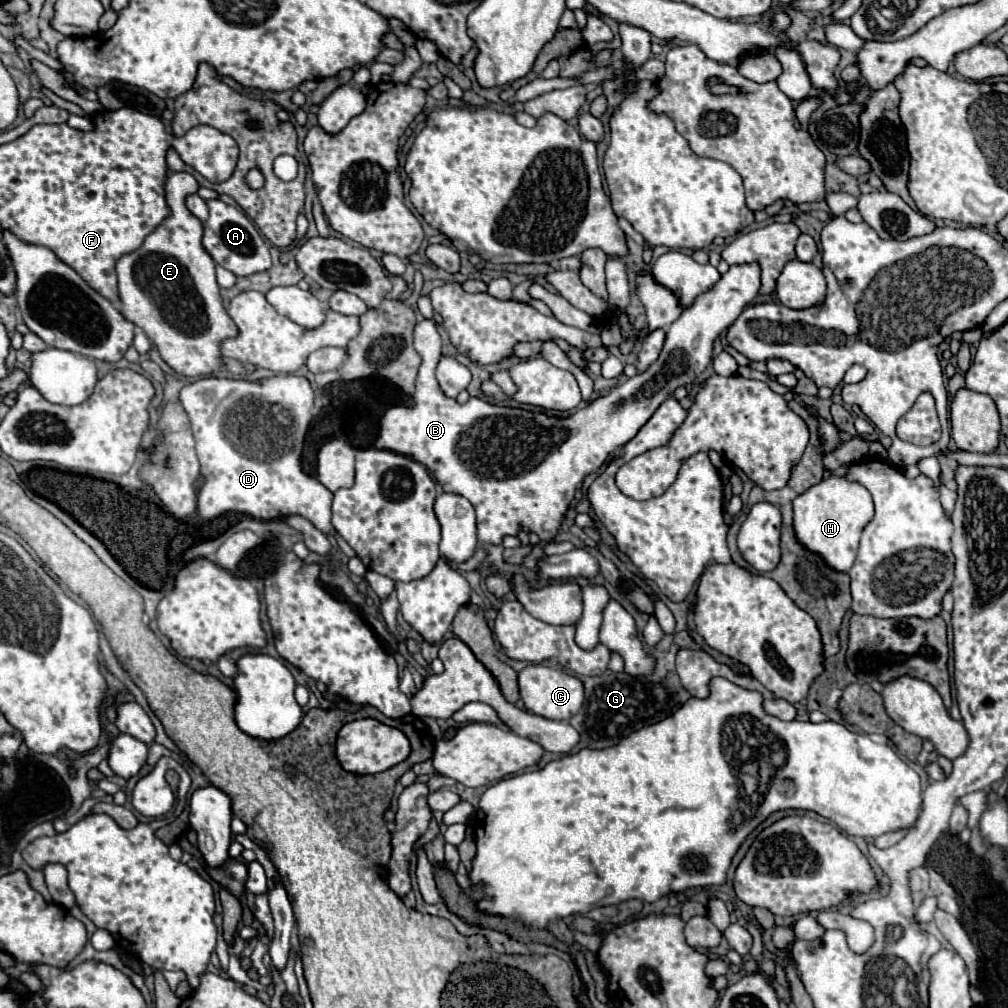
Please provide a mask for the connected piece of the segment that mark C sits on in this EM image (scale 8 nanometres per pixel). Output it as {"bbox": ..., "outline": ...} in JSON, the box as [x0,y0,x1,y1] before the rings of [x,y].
{"bbox":[518,665,585,721],"outline":[[[528,665],[526,669],[522,669],[518,673],[518,685],[520,685],[520,697],[524,701],[524,707],[530,713],[536,713],[546,719],[568,721],[580,711],[585,701],[584,687],[578,677],[568,675],[554,667],[546,667],[546,665]]]}

